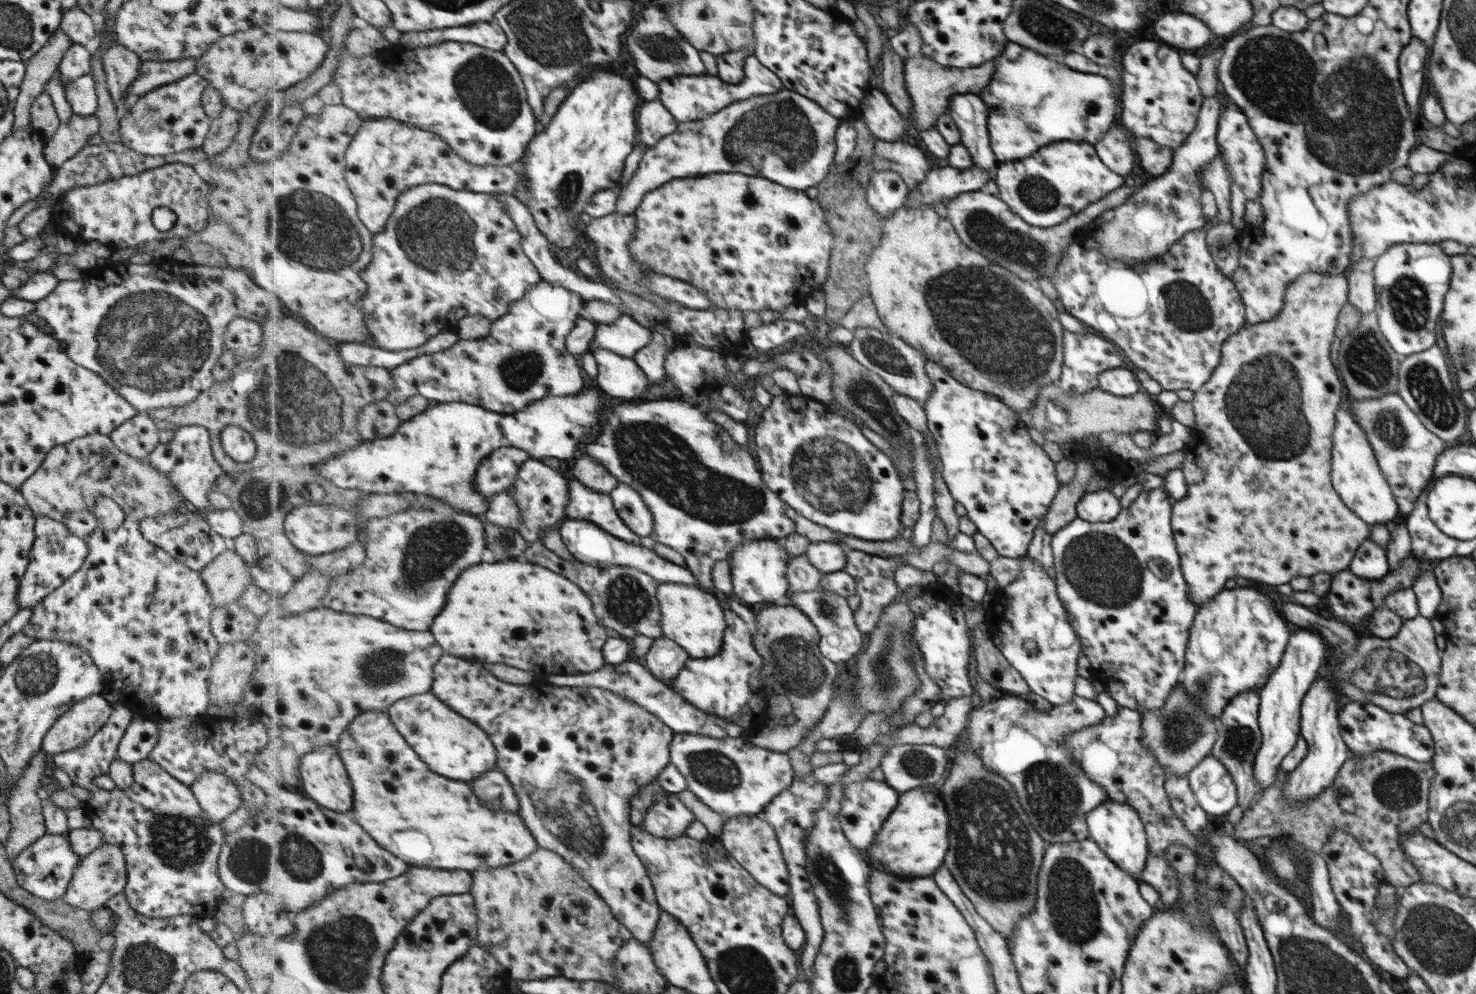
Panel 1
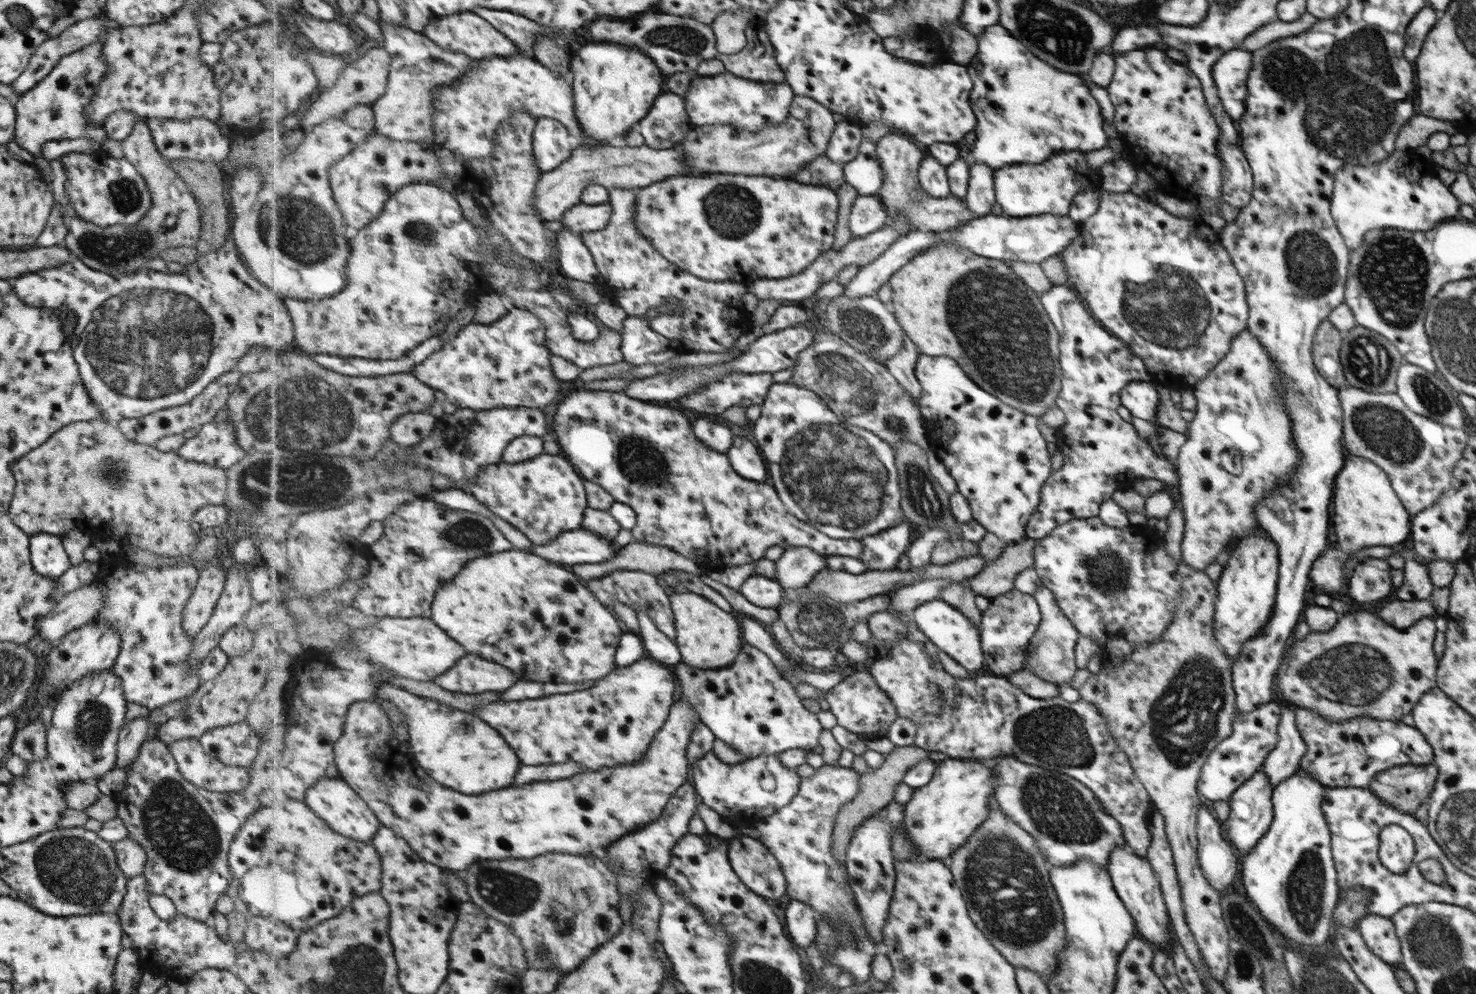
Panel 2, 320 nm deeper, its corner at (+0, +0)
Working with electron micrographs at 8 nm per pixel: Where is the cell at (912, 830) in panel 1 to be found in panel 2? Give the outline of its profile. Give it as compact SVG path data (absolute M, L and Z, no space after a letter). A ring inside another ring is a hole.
M943 758L936 763L931 782L914 789L911 800L906 803L904 823L923 857L939 859L950 855L985 820L995 795L995 774L987 762L977 759Z

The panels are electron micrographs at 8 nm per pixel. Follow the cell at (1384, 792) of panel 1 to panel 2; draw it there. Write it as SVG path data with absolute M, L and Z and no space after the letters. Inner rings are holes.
M1433 762L1426 765L1401 764L1378 772L1367 788L1377 796L1377 800L1388 802L1393 808L1411 815L1432 794L1438 774Z

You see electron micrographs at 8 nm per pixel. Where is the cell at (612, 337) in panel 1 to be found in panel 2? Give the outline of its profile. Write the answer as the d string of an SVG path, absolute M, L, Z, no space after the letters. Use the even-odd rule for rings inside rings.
M641 316L628 317L621 333L625 361L637 366L661 365L689 350L681 341L655 332Z

